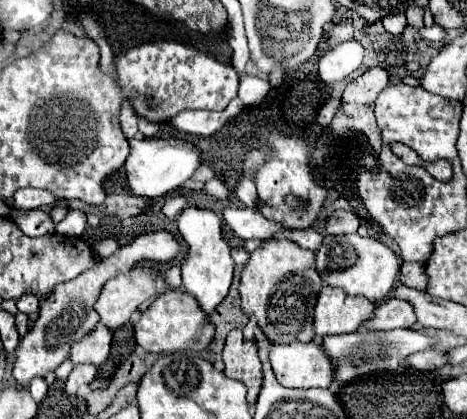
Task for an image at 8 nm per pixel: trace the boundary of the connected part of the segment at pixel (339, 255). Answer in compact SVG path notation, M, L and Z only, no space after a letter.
M359 234L325 236L315 258L315 268L327 286L343 288L349 296L365 296L371 302L389 300L395 284L395 254L385 244Z

